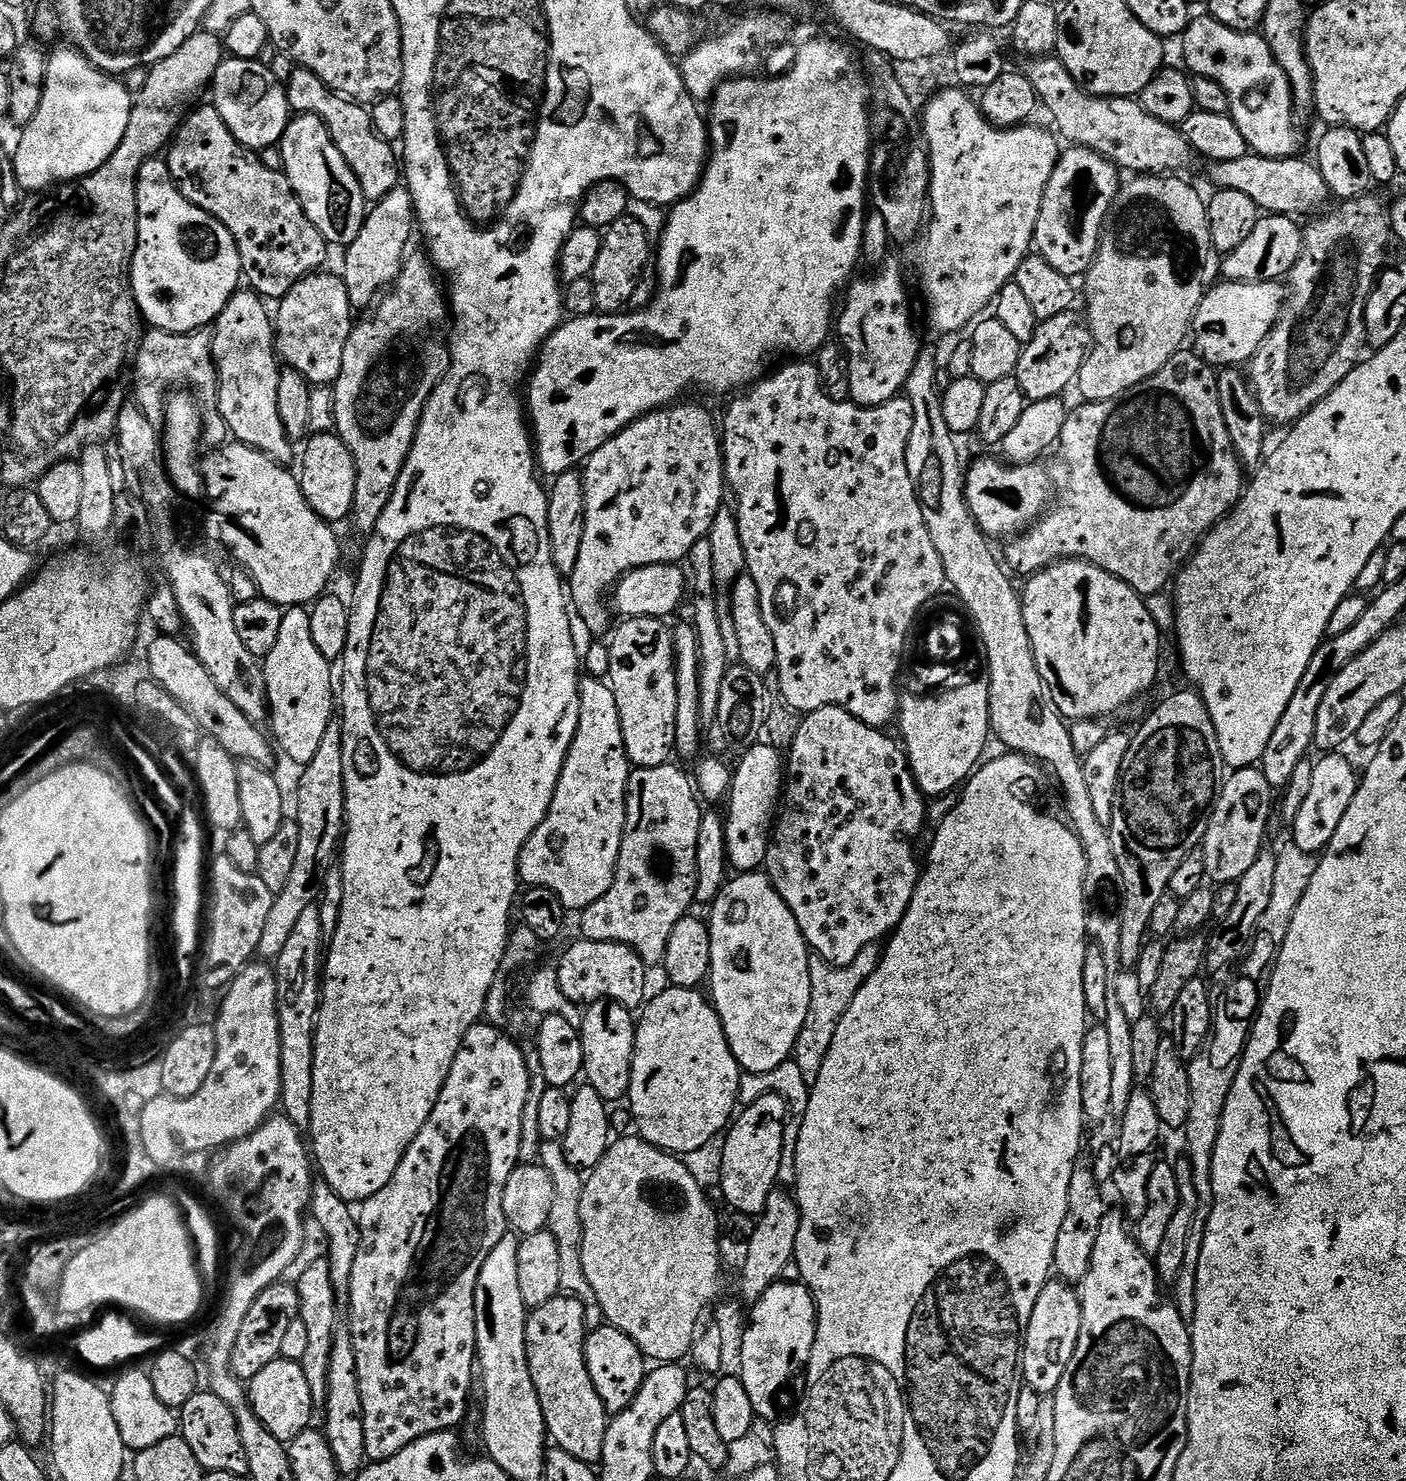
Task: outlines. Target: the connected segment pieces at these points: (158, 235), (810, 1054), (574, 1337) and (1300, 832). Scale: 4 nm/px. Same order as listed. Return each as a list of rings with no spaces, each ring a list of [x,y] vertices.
[[[155,156],[144,165],[136,190],[136,201],[140,206],[140,224],[139,224],[139,244],[136,246],[136,258],[134,261],[134,271],[132,277],[132,292],[136,295],[136,305],[140,307],[140,315],[152,328],[164,329],[168,333],[181,334],[180,332],[190,332],[202,327],[204,324],[211,325],[215,323],[219,315],[224,310],[225,306],[230,302],[231,298],[239,288],[240,271],[245,271],[246,265],[240,257],[239,246],[235,242],[234,234],[227,227],[209,212],[204,212],[202,209],[194,205],[189,197],[181,190],[176,188],[170,182],[170,164],[164,160],[165,157]]]
[[[871,944],[866,946],[866,950],[862,950],[862,954],[858,954],[858,958],[854,958],[852,964],[837,966],[819,958],[813,959],[810,1014],[806,1014],[806,1026],[802,1026],[802,1034],[796,1043],[796,1047],[800,1049],[800,1057],[794,1060],[797,1069],[804,1064],[800,1072],[805,1077],[814,1078],[822,1070],[822,1062],[830,1050],[830,1042],[834,1042],[834,1034],[838,1030],[838,1022],[842,1022],[842,1014],[850,1010],[854,994],[858,994],[858,990],[870,978],[870,974],[874,974],[881,955],[881,949]]]
[[[558,1294],[545,1304],[533,1307],[528,1318],[526,1342],[528,1364],[543,1402],[544,1421],[559,1449],[587,1463],[603,1457],[610,1413],[594,1386],[587,1362],[588,1310],[584,1301]]]
[[[1330,751],[1321,755],[1314,766],[1314,778],[1311,779],[1310,791],[1302,802],[1295,819],[1291,821],[1291,839],[1303,851],[1320,854],[1334,838],[1338,826],[1342,826],[1342,818],[1346,818],[1346,810],[1350,810],[1350,802],[1354,802],[1354,794],[1360,789],[1361,773],[1339,751]]]

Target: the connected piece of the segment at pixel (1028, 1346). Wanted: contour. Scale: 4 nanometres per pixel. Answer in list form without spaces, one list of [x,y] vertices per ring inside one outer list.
[[[1052,1278],[1042,1290],[1024,1338],[1023,1355],[1029,1369],[1044,1368],[1047,1364],[1067,1366],[1074,1358],[1074,1350],[1078,1346],[1078,1338],[1084,1326],[1084,1305],[1077,1289],[1075,1292],[1072,1288],[1075,1287],[1071,1283]]]

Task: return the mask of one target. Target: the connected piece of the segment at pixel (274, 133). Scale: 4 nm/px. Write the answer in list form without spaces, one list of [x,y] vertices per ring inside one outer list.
[[[225,59],[216,72],[214,88],[232,99],[232,112],[241,120],[238,139],[245,148],[261,150],[276,144],[288,128],[288,89],[285,81],[279,80],[259,59]]]

